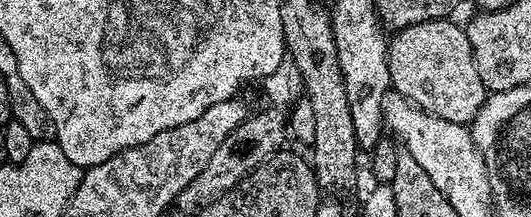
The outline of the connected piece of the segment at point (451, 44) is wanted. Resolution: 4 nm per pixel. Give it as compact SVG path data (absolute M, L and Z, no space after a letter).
M451 18L430 20L398 29L390 37L387 46L389 78L394 91L400 92L406 100L416 104L424 112L433 114L437 118L445 118L445 122L457 122L467 126L475 119L480 106L487 101L489 93L477 74L477 66L473 62L473 50L469 46L467 33L460 25L458 28L453 21L454 19Z

